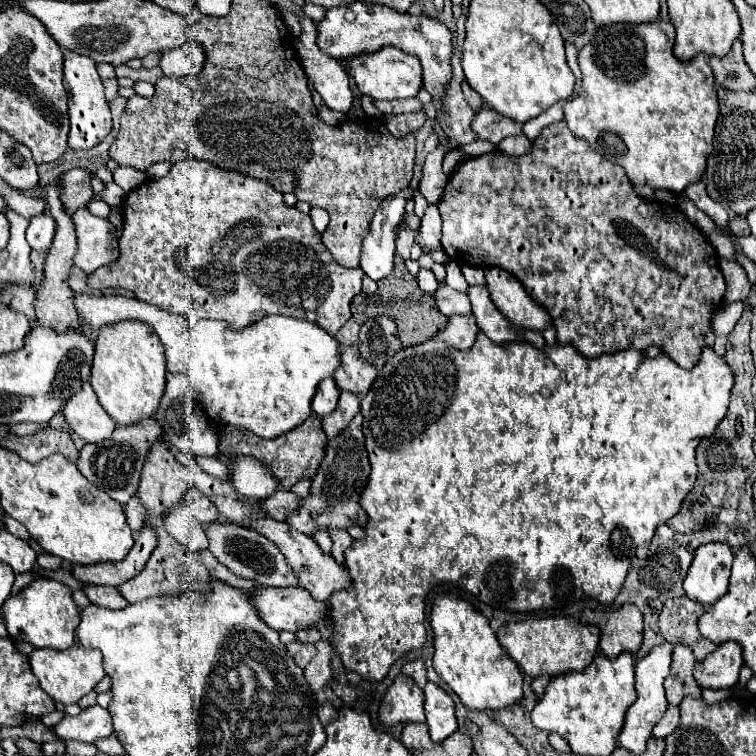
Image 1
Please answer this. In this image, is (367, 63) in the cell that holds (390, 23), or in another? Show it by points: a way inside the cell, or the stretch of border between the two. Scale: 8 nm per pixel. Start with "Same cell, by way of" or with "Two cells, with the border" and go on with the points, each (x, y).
Two cells, with the border (349, 60), (360, 54), (377, 52), (386, 46), (399, 48), (420, 59), (421, 67), (423, 68), (423, 89)

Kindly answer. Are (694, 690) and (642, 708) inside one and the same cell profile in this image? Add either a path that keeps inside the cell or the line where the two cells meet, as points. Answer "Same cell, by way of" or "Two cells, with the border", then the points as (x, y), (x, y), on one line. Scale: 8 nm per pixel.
Two cells, with the border (669, 705), (665, 695), (665, 688), (663, 683), (670, 673), (674, 645)

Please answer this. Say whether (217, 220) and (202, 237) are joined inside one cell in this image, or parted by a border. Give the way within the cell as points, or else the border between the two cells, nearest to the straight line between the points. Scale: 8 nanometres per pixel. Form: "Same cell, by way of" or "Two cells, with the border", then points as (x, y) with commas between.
Same cell, by way of (209, 229)

